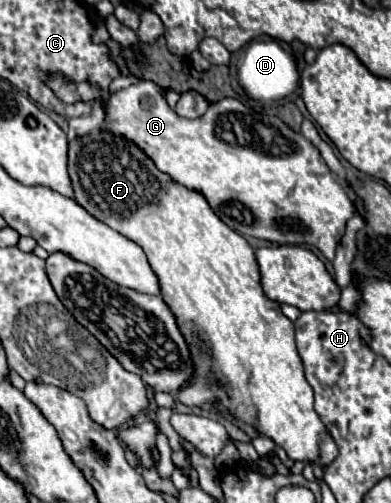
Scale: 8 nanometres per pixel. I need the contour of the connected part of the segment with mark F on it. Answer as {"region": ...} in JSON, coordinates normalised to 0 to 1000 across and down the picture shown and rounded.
{"region":[[[240,258],[174,286],[174,346],[194,382],[194,402],[240,433],[348,481],[409,557],[414,592],[445,620],[501,728],[496,755],[471,763],[445,791],[476,807],[517,807],[527,799],[558,803],[614,839],[655,847],[670,867],[696,871],[731,895],[742,915],[808,915],[818,907],[813,922],[839,926],[864,907],[864,887],[829,855],[803,815],[798,767],[777,751],[772,716],[757,696],[752,640],[721,624],[716,604],[685,596],[670,581],[645,489],[537,417],[517,386],[414,346],[368,298],[343,290],[327,274],[281,266],[276,258]]]}

